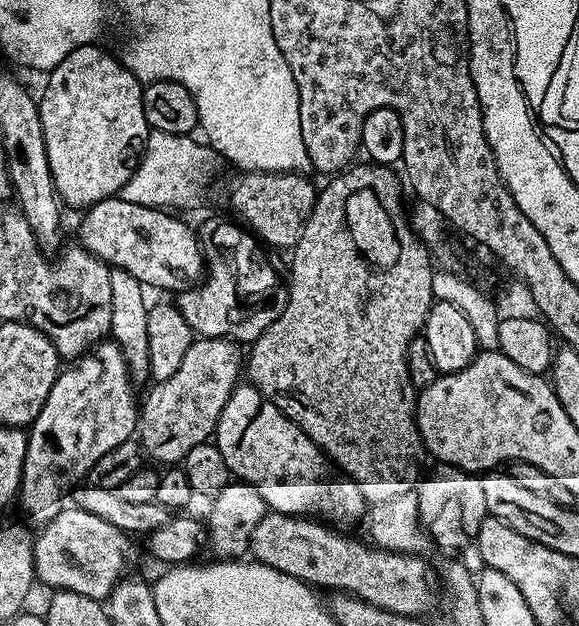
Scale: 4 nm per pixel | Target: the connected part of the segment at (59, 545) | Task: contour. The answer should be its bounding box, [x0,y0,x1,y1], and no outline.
[33,507,133,602]

